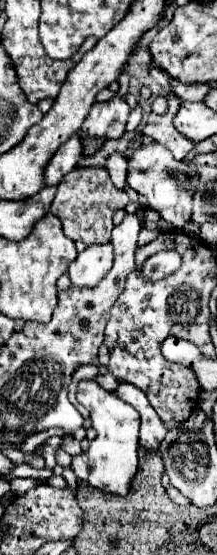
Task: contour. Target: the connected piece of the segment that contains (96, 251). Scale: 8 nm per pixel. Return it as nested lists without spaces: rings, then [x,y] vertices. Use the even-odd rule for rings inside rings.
[[[113,244],[87,246],[69,266],[73,286],[95,286],[113,266]]]

